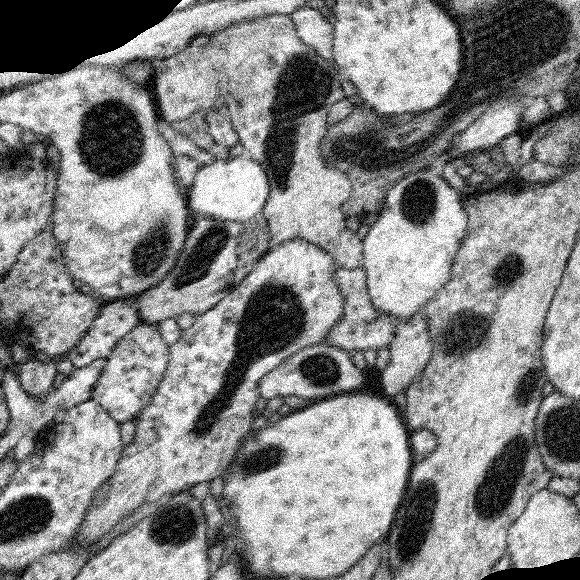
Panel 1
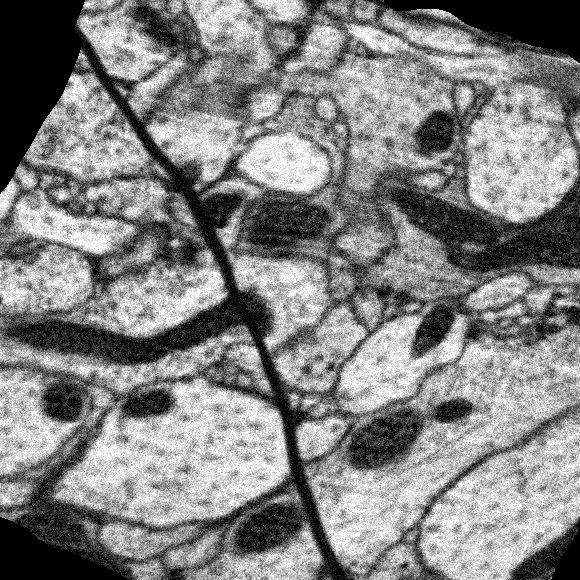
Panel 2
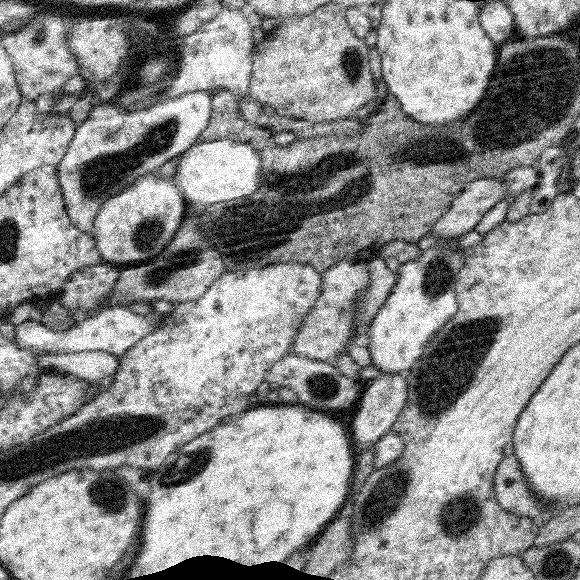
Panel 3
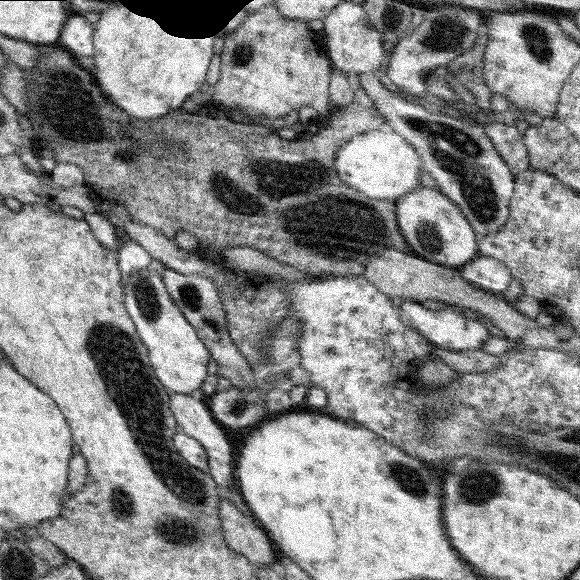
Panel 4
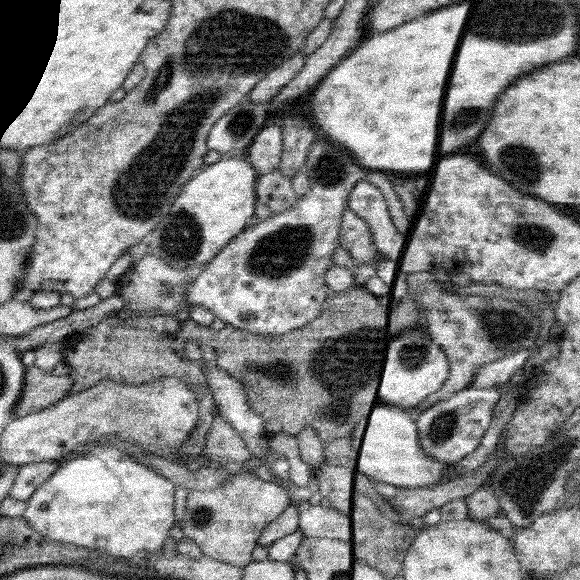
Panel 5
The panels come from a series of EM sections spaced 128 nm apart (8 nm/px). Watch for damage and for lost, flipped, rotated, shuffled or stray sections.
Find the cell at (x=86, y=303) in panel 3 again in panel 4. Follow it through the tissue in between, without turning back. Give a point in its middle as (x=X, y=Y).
(x=485, y=273)

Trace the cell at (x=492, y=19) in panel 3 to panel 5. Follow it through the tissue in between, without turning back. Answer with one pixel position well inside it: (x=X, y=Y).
(x=29, y=476)

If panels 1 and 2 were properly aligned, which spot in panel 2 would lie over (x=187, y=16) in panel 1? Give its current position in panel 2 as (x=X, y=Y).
(x=370, y=29)

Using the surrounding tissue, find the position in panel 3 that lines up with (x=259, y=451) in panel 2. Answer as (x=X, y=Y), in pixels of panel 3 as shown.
(x=327, y=455)

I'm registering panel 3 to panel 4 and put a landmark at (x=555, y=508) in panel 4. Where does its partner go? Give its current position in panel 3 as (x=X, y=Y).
(x=28, y=509)

